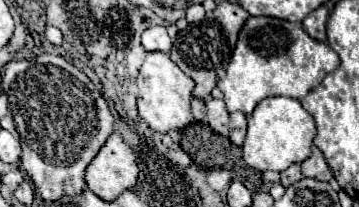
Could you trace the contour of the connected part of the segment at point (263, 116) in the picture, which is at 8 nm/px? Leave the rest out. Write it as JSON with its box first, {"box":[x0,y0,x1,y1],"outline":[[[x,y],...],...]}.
{"box":[242,97,316,171],"outline":[[[292,97],[262,99],[248,117],[248,135],[242,143],[242,159],[256,171],[284,171],[292,163],[302,163],[310,157],[316,125],[312,115]]]}

